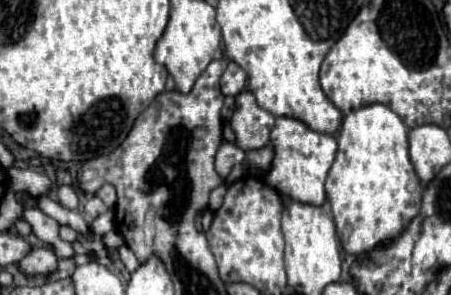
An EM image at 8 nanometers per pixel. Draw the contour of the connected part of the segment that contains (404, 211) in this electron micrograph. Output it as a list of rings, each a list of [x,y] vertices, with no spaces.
[[[381,103],[365,105],[345,115],[337,143],[339,151],[325,181],[327,201],[343,249],[351,255],[361,255],[397,237],[407,227],[421,207],[423,185],[409,159],[405,123]]]

